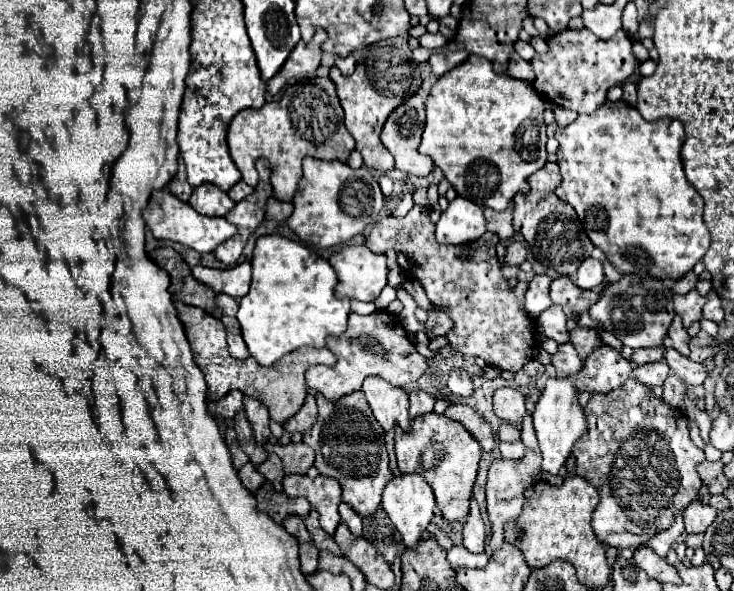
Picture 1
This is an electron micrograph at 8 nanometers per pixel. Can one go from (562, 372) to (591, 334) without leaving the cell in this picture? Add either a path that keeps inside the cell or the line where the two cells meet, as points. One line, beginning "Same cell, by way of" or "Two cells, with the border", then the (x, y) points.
Two cells, with the border (570, 342), (573, 344), (573, 347), (575, 347), (575, 349), (577, 350), (577, 353), (581, 356), (581, 359), (584, 360)

